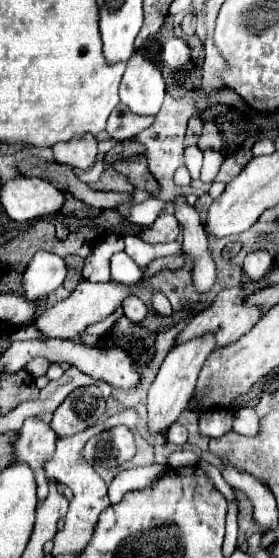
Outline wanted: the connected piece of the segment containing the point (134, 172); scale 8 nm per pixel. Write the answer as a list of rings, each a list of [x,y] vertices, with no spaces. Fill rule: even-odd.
[[[135,156],[135,158],[131,158],[129,162],[117,162],[115,168],[117,168],[119,172],[123,172],[137,190],[149,192],[149,176],[153,176],[153,174],[151,174],[149,168],[147,168],[145,156]]]

